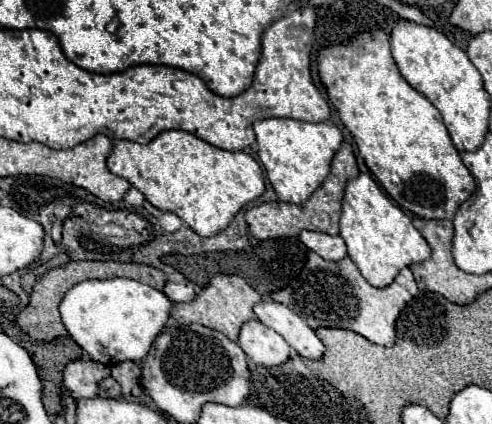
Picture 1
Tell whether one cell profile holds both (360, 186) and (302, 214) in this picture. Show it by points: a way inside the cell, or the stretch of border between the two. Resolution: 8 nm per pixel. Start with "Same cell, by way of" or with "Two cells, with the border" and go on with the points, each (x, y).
Two cells, with the border (298, 238), (304, 230), (320, 231), (321, 233), (334, 236), (340, 235), (342, 202), (347, 183), (350, 181), (350, 178), (358, 177), (362, 170)

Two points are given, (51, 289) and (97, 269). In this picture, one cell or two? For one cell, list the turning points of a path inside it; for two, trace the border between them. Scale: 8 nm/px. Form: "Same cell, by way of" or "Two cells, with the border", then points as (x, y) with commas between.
Same cell, by way of (72, 275)

